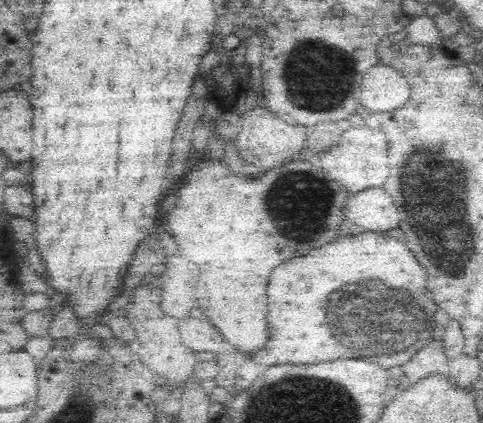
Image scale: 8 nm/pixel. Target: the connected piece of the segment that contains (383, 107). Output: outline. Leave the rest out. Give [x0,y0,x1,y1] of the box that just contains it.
[362,64,411,112]

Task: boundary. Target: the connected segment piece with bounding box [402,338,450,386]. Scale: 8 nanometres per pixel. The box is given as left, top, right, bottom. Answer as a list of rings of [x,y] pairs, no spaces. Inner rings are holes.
[[[439,338],[432,341],[432,346],[426,346],[424,350],[420,350],[410,362],[406,362],[402,366],[402,374],[406,374],[410,386],[426,380],[430,374],[434,372],[440,372],[444,378],[449,379],[448,372],[446,370],[446,358],[444,358],[443,344]]]

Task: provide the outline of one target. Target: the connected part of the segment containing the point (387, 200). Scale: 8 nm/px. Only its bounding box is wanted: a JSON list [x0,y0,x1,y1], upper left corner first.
[346,190,400,232]

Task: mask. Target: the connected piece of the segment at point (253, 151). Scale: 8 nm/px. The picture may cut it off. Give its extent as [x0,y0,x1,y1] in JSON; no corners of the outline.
[236,105,306,168]

